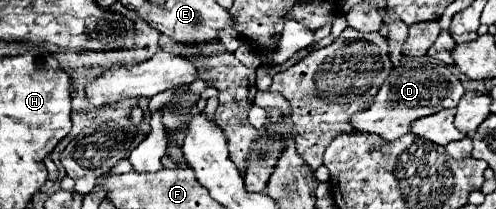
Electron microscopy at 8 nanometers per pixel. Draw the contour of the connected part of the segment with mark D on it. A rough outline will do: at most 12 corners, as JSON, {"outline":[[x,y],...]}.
{"outline":[[404,60],[356,132],[384,140],[458,106],[464,86],[448,66]]}

